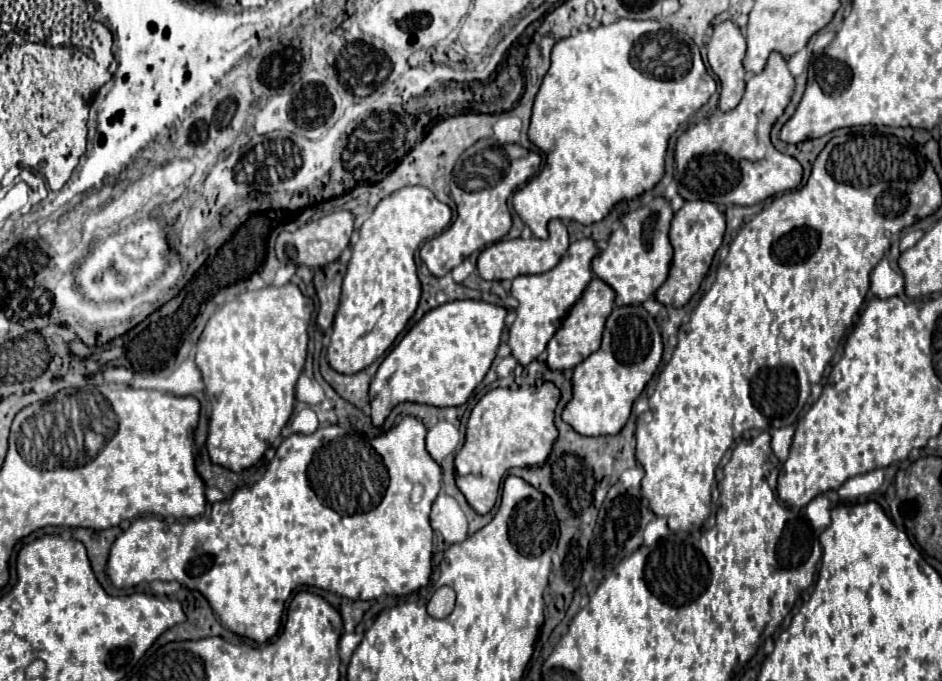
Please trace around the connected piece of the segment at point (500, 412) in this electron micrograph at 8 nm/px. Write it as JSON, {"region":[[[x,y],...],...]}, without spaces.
{"region":[[[545,381],[541,387],[529,387],[529,389],[491,389],[477,401],[467,421],[465,443],[455,455],[457,487],[461,489],[467,503],[477,513],[485,515],[493,509],[499,496],[499,483],[507,473],[507,469],[511,469],[513,465],[541,465],[549,457],[553,441],[557,439],[557,429],[553,423],[557,401],[559,401],[559,389],[551,381]]]}

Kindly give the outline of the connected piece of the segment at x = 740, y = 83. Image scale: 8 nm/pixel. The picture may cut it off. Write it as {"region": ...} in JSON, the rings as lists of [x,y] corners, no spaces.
{"region":[[[723,21],[719,25],[713,27],[713,35],[711,41],[707,43],[707,59],[709,65],[713,69],[713,73],[719,77],[721,81],[721,93],[719,93],[719,111],[729,111],[733,109],[745,91],[745,69],[743,69],[743,57],[745,57],[745,37],[741,33],[741,29],[733,23],[733,21]]]}

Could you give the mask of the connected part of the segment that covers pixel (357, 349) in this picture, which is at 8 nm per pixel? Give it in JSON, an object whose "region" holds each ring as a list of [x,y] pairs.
{"region":[[[423,185],[401,187],[379,201],[371,217],[359,227],[359,239],[351,247],[351,259],[343,277],[341,303],[327,347],[327,359],[335,371],[357,373],[393,345],[415,313],[421,297],[413,255],[425,239],[439,235],[449,223],[451,209]]]}

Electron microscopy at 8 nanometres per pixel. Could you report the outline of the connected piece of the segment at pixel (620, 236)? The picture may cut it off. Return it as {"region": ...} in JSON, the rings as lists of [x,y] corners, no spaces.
{"region":[[[653,197],[649,203],[627,213],[617,229],[609,237],[607,249],[599,251],[593,259],[593,273],[615,289],[615,303],[639,305],[649,299],[655,289],[667,279],[669,263],[673,259],[673,247],[669,243],[669,227],[673,219],[673,207],[665,197]]]}

